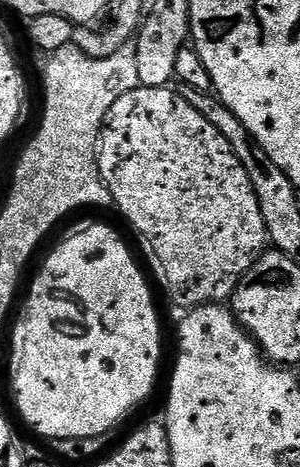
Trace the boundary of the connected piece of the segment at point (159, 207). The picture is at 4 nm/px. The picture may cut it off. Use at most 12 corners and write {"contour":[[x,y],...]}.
{"contour":[[126,91],[96,162],[180,308],[227,302],[269,240],[218,127]]}

